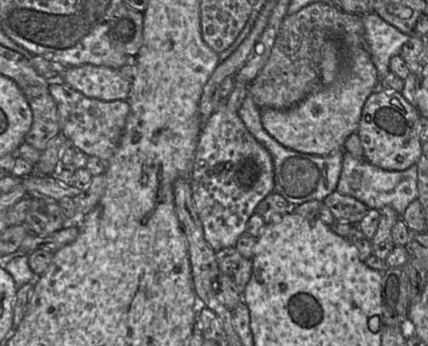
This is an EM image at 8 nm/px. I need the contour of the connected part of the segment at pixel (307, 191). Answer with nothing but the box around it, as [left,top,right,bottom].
[238,92,344,206]

